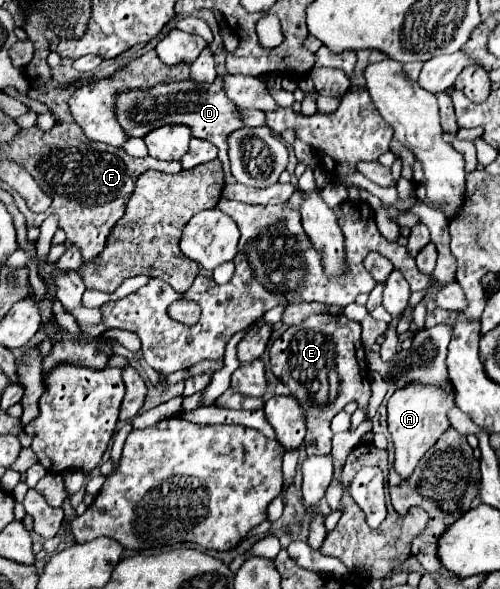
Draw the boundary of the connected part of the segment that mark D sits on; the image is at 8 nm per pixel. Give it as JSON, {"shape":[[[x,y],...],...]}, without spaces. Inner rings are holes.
{"shape":[[[218,75],[212,83],[198,83],[198,81],[184,81],[176,85],[156,85],[148,91],[128,91],[120,95],[118,101],[118,121],[124,125],[124,131],[130,137],[144,137],[148,131],[158,129],[164,123],[182,123],[192,129],[192,137],[206,139],[218,147],[218,159],[224,165],[225,184],[236,183],[230,170],[230,160],[226,151],[228,143],[226,137],[244,127],[244,121],[240,119],[238,107],[234,101],[228,101],[228,95],[222,85],[224,77]]]}

